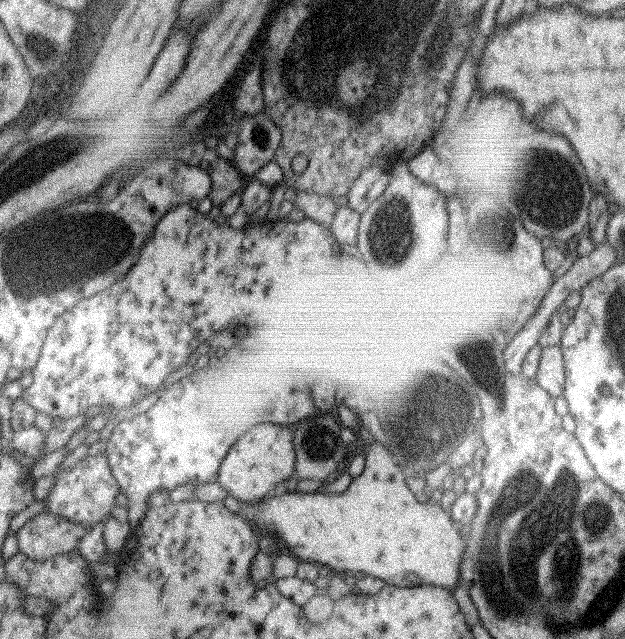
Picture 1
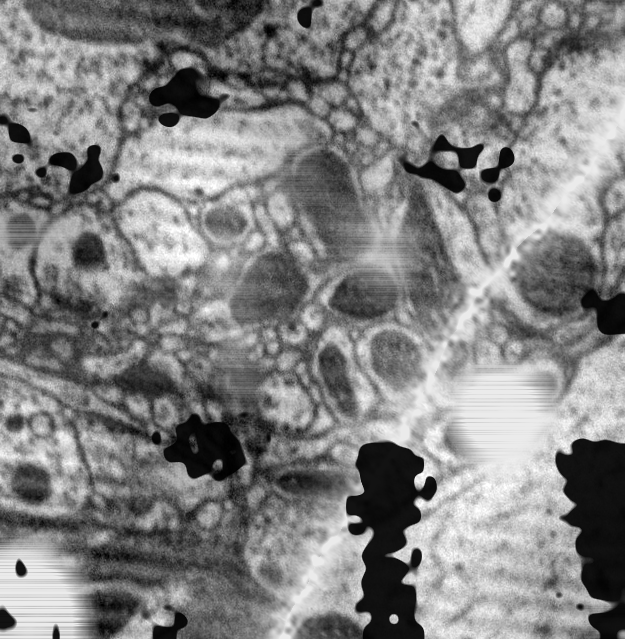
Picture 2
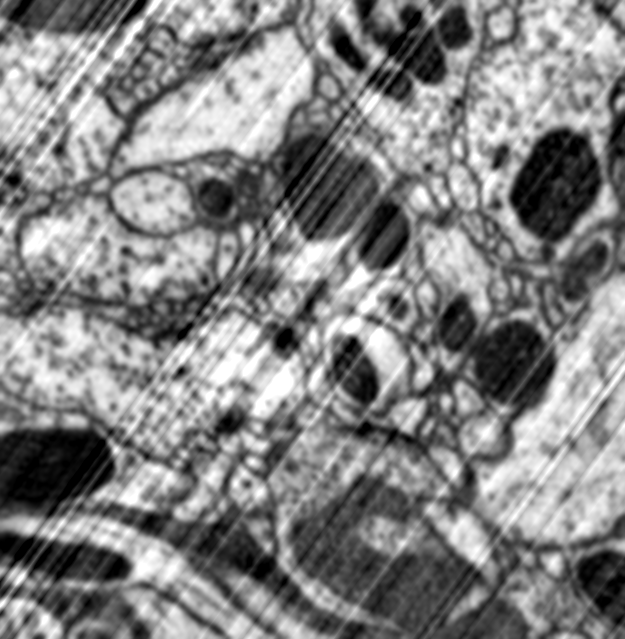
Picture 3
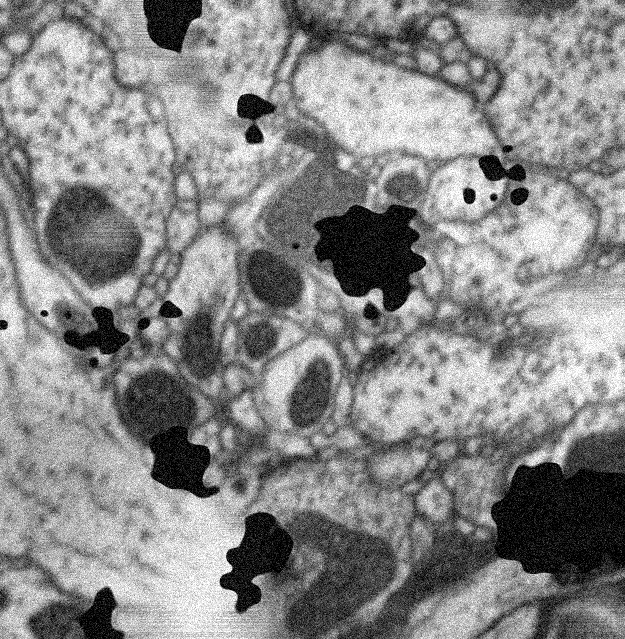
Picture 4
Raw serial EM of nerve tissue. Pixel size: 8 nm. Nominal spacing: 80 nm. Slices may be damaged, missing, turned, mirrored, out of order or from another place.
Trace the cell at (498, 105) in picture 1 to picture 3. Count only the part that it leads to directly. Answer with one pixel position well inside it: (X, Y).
(479, 436)

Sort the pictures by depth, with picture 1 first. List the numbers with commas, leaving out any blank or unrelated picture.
1, 3, 4, 2

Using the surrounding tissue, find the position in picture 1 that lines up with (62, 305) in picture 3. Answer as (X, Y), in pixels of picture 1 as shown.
(135, 395)

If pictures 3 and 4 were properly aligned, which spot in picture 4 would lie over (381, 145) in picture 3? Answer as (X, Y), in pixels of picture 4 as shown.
(259, 178)

